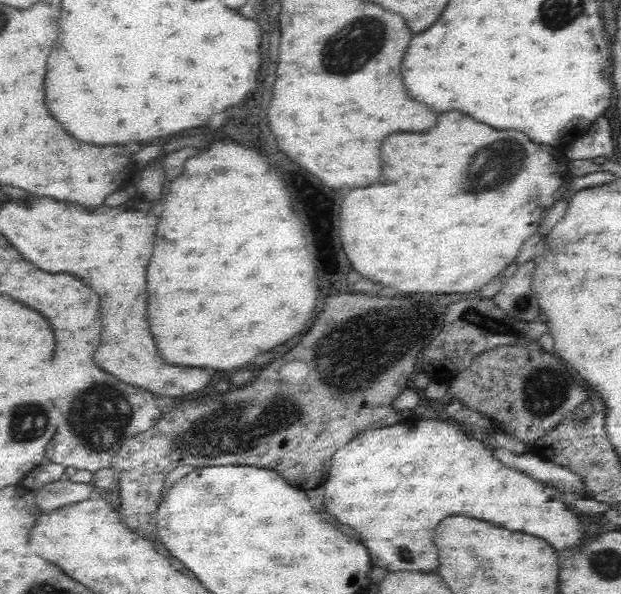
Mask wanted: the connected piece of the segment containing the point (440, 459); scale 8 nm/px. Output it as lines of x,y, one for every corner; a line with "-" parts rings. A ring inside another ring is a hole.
416,418
415,420
421,420
421,422
409,422
409,424
395,424
389,428
379,428
379,430
370,429
364,431
359,436
356,436
351,442
344,444
341,448
338,448
331,459
331,470
327,480
324,482
325,486
325,508
329,514
333,514
339,522
347,524
351,530
355,530
359,534
359,538
363,540
365,548
369,550
371,554
371,562
379,568
385,568
389,572
397,571
415,571
425,572
425,574
431,574
437,570
437,550
435,546
431,544
431,532
437,528
437,524
449,516
471,516
471,518
477,518
477,520
485,520
485,522
493,522
501,528
507,528
511,532
523,532
523,534
529,534
529,536
535,536
535,538
541,538
545,540
549,546
553,546
555,550
563,550
563,548
571,548
575,544
579,544
581,538
581,516
575,513
575,510
571,510
571,507
566,505
560,498
560,491
549,484
543,484
538,480
533,480
521,472
515,472
515,470
509,470
507,466
503,466
491,452
492,448
489,447
485,442
470,439
463,432
459,432
455,426
449,426
445,422
433,422
433,419
425,420
-
563,520
567,522
565,525
560,525

